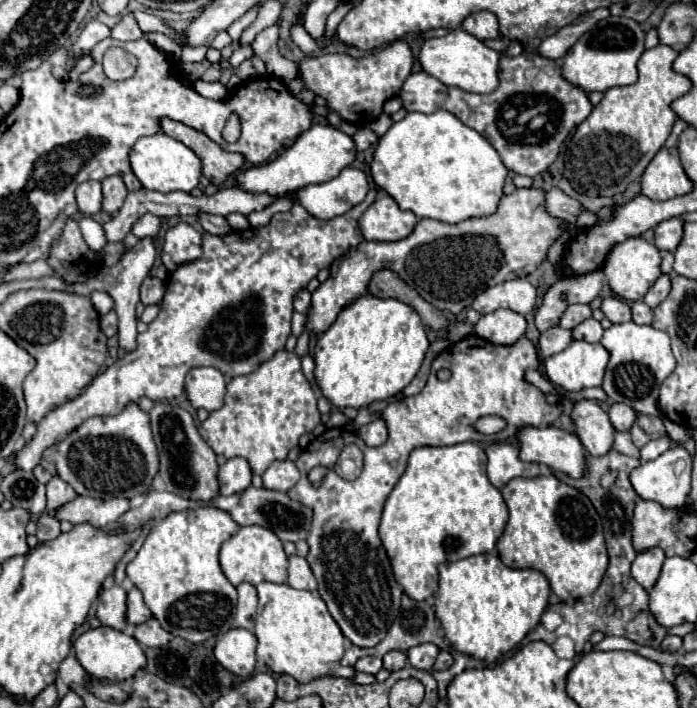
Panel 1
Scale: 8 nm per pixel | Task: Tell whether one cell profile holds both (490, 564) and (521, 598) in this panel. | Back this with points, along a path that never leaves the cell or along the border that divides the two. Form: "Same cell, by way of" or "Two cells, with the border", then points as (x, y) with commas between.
Same cell, by way of (499, 588)

